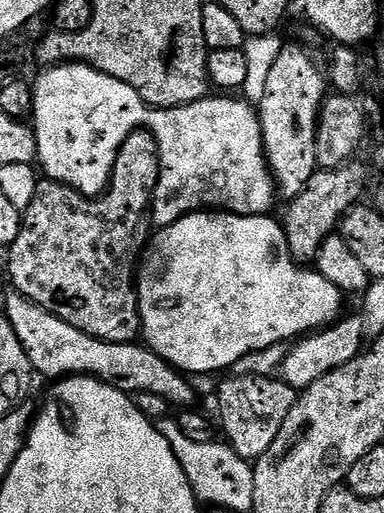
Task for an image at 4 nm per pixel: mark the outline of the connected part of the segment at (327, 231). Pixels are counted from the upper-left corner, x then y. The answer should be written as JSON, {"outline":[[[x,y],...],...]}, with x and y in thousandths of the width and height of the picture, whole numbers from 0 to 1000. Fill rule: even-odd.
{"outline":[[[898,316],[883,327],[833,327],[818,347],[807,347],[802,366],[786,370],[786,378],[768,382],[747,400],[750,415],[734,423],[734,439],[768,507],[820,509],[833,497],[833,481],[883,446],[898,417],[945,392],[938,388],[945,386],[948,365],[958,359],[958,327],[927,318]]]}

